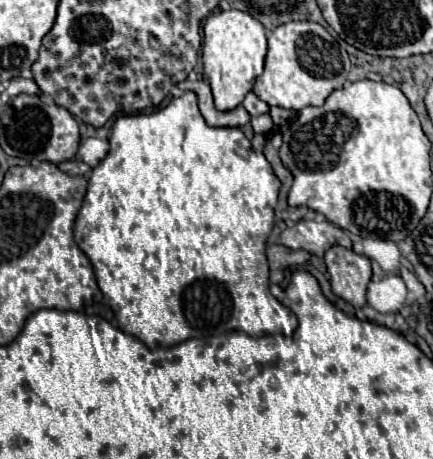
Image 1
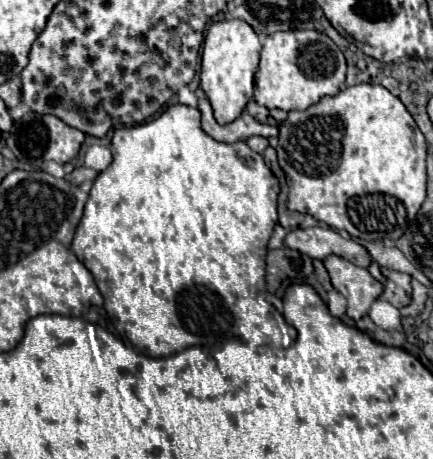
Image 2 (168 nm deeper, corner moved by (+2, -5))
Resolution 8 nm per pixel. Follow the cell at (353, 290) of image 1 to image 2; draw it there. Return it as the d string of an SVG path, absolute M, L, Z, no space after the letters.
M328 256L324 260L324 266L330 274L332 286L348 302L346 314L352 320L360 320L362 316L366 316L370 310L370 304L382 294L384 286L374 276L370 276L366 268L354 266L352 262L340 256Z

